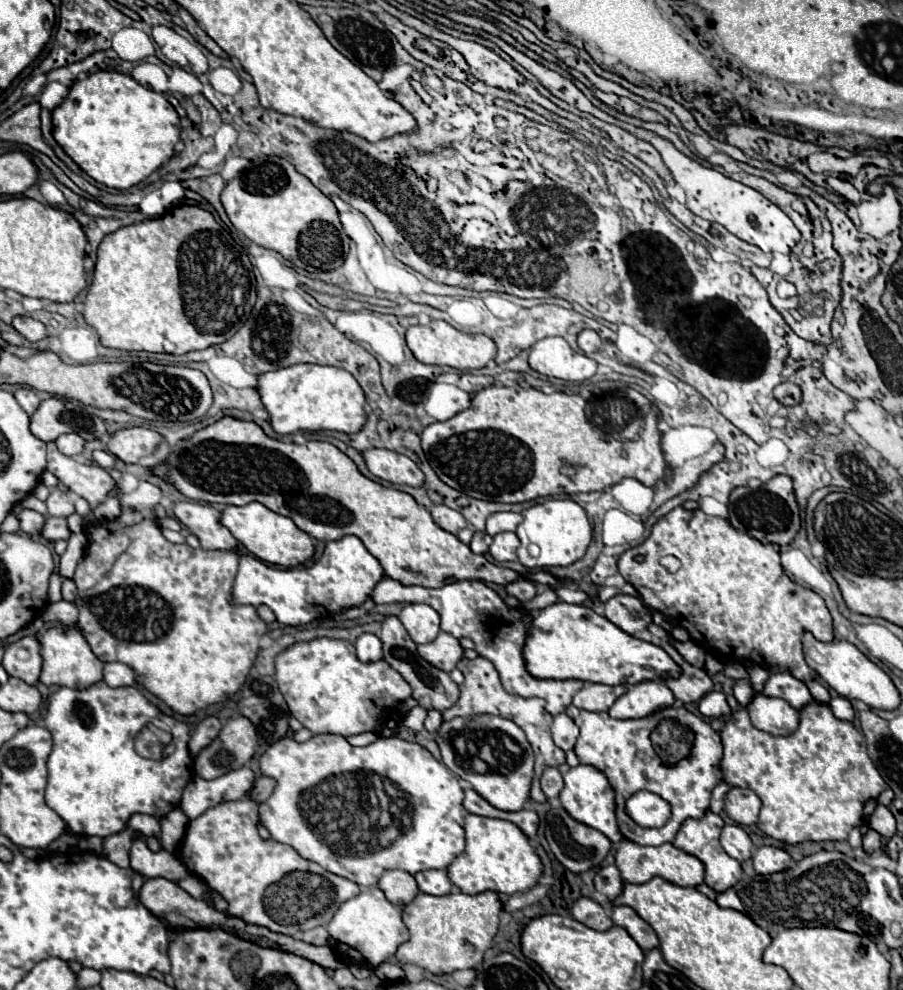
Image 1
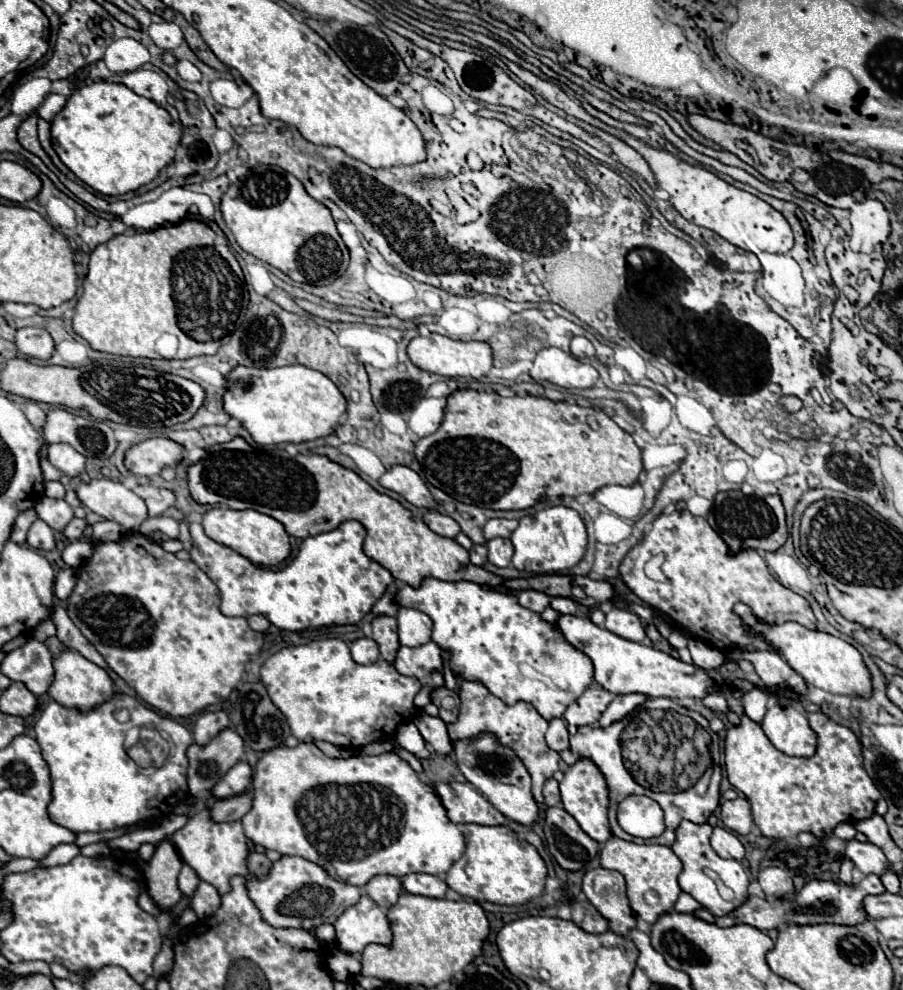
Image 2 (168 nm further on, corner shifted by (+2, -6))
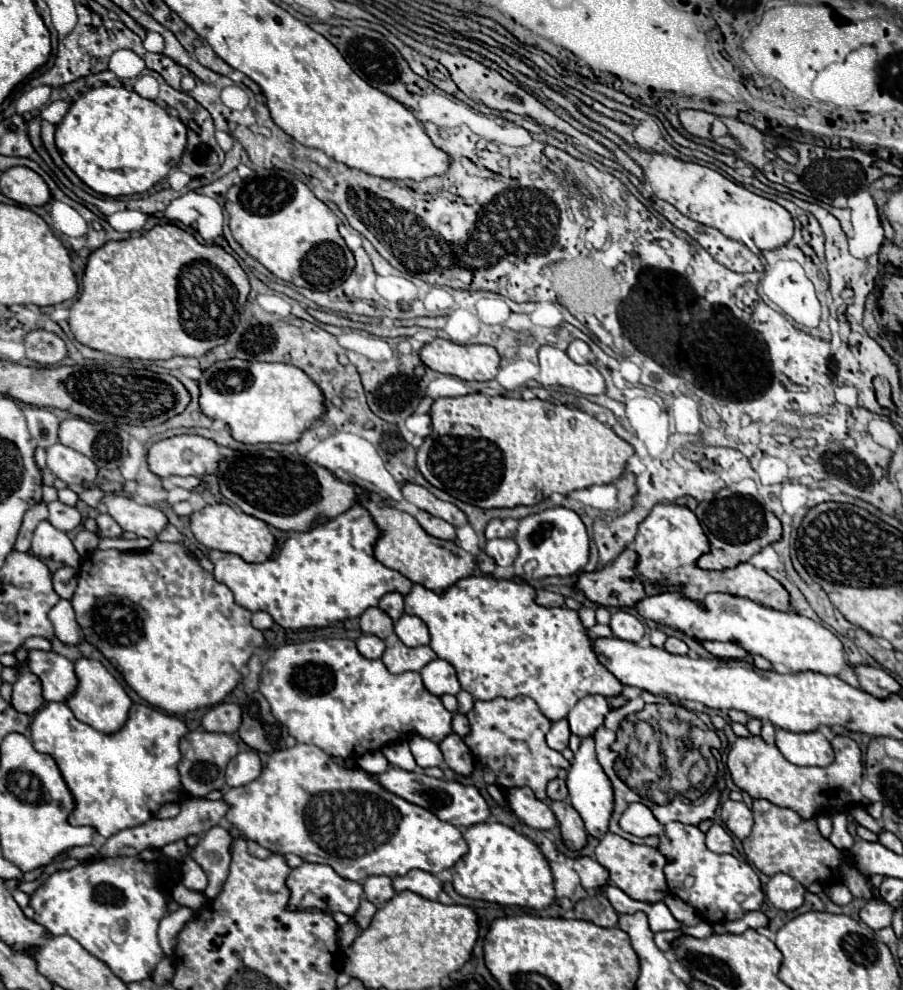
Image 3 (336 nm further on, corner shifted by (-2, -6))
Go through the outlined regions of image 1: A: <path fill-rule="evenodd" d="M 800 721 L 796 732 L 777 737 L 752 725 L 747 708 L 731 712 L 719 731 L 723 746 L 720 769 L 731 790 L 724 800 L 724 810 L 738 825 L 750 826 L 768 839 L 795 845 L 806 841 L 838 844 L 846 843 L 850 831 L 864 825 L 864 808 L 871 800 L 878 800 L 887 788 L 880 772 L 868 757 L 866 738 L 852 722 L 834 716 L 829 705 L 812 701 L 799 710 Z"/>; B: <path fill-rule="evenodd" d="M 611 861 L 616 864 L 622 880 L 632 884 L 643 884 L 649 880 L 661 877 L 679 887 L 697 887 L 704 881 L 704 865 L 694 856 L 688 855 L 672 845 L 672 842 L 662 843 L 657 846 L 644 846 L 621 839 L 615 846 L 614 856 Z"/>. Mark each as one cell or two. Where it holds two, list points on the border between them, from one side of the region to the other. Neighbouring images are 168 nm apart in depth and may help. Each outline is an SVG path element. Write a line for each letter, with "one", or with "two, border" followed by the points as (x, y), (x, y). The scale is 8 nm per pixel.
A: two, border (731, 787), (747, 787), (761, 802), (755, 826)
B: one

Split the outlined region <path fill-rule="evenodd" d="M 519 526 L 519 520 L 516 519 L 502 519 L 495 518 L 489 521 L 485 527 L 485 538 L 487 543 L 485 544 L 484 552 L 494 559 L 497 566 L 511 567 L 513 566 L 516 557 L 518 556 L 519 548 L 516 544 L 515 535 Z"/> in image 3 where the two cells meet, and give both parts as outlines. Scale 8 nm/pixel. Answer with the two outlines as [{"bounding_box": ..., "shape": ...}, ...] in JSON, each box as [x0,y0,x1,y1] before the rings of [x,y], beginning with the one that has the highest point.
[{"bounding_box":[485,518,519,540],"shape":[[[495,518],[489,521],[485,527],[486,540],[496,538],[515,538],[519,520]]]},{"bounding_box":[484,538,519,567],"shape":[[[496,538],[487,540],[484,552],[494,559],[497,566],[511,567],[518,556],[519,548],[515,538]]]}]

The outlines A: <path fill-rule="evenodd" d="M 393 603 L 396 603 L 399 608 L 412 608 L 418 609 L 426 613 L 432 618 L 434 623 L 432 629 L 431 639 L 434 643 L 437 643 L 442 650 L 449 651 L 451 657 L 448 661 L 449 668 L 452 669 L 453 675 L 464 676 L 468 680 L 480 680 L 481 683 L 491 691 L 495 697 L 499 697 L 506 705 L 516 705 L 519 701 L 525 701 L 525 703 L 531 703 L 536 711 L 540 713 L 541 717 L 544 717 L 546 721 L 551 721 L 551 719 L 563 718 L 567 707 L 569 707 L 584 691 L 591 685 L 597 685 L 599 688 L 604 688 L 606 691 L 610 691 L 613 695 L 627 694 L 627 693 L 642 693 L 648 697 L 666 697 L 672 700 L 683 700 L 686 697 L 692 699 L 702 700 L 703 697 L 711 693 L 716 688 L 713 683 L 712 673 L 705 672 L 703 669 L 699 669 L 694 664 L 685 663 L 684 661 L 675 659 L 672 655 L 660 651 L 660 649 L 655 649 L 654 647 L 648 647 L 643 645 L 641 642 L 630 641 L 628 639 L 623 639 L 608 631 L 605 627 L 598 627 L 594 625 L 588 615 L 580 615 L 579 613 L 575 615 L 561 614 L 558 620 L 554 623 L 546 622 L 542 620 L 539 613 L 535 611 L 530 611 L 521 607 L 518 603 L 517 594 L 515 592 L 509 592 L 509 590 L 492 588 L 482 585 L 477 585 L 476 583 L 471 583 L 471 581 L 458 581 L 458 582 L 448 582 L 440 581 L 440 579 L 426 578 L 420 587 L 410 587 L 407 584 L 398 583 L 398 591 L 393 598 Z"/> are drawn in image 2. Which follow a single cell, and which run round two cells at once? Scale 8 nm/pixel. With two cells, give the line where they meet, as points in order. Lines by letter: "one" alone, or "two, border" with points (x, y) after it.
A: two, border (555, 623), (557, 630), (563, 638), (580, 650), (591, 662), (594, 684)

